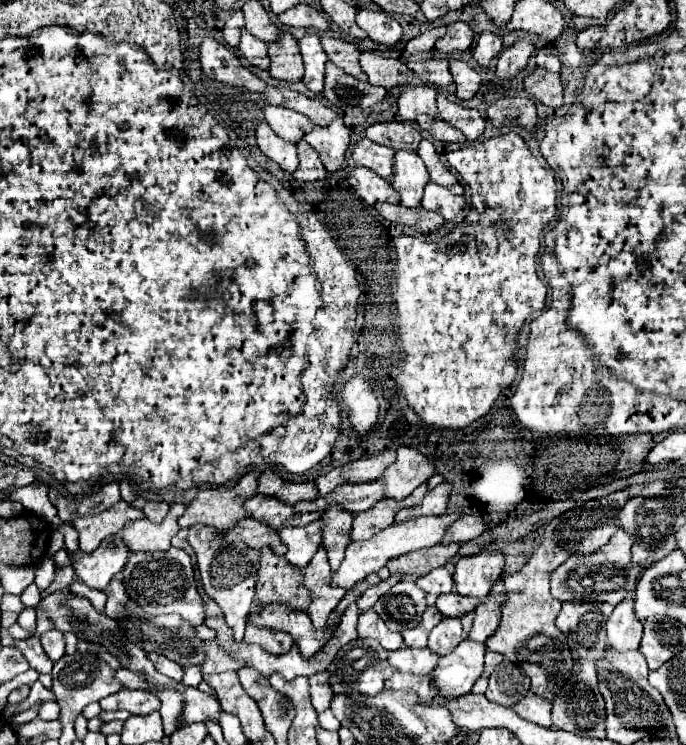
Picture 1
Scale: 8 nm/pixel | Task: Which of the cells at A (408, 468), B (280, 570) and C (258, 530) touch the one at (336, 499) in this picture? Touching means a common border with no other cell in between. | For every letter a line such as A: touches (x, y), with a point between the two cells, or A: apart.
A: touches (383, 487)
B: apart
C: apart

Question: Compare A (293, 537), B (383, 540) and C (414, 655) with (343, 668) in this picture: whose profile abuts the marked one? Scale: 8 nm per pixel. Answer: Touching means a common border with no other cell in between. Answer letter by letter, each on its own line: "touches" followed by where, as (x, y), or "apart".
A: apart
B: apart
C: touches (390, 663)

